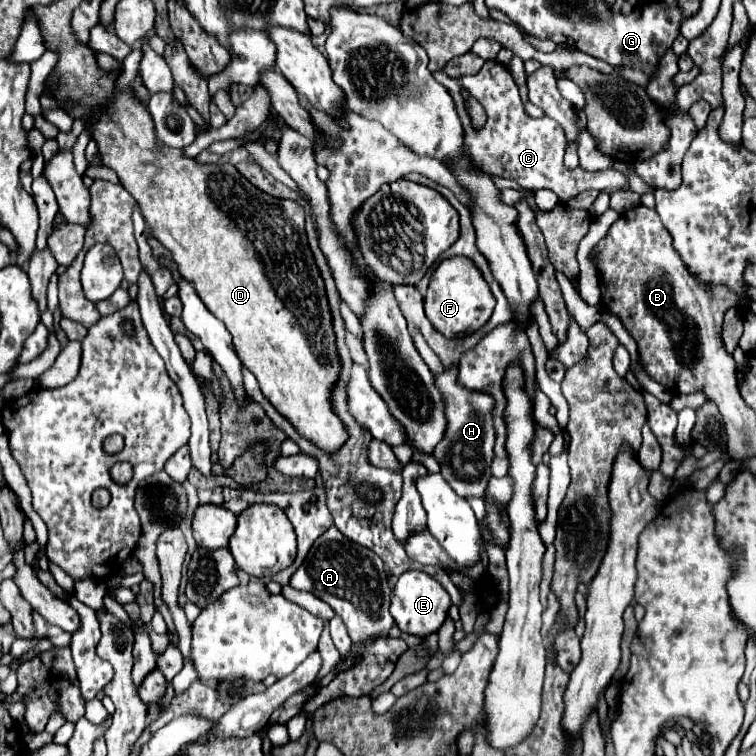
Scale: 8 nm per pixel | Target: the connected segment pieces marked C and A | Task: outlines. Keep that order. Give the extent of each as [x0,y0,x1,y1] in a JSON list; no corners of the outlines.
[[453,61,629,203],[291,527,393,643]]

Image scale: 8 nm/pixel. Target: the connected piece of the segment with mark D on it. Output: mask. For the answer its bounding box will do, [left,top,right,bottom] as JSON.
[93,91,349,453]

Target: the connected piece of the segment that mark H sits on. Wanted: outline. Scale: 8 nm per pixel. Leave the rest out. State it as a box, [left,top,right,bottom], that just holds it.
[433,369,495,501]

